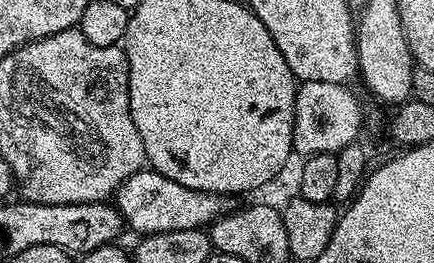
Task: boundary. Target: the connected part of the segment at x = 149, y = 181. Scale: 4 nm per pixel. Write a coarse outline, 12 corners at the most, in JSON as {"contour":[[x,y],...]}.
{"contour":[[149,167],[112,201],[138,235],[201,229],[227,194],[184,187]]}

